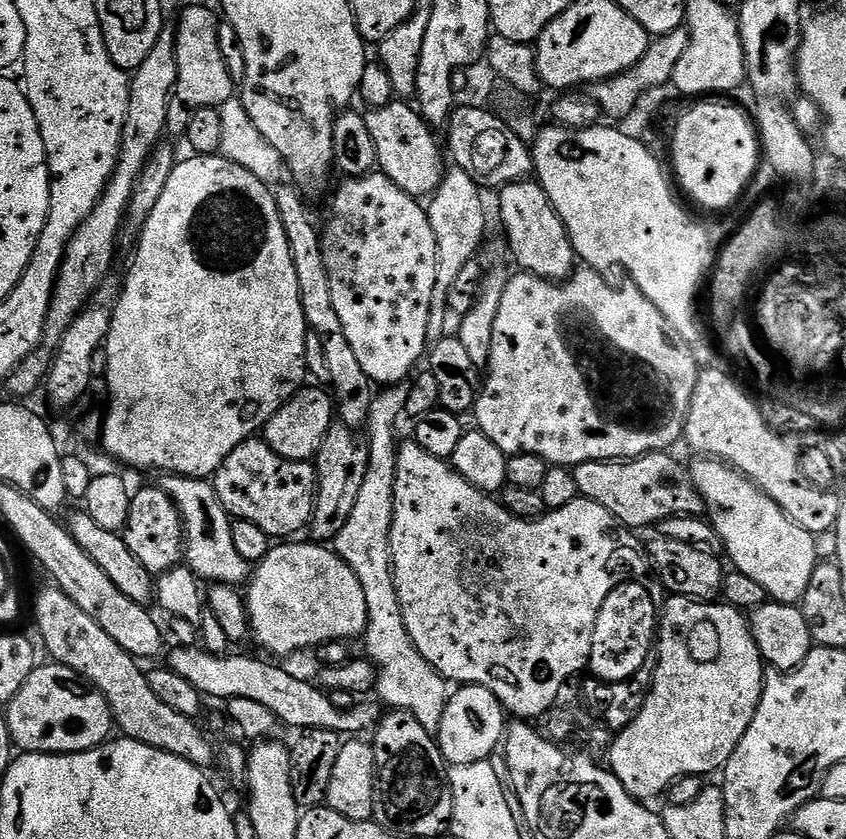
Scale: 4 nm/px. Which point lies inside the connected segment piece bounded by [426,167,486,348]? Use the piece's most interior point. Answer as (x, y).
(457, 215)

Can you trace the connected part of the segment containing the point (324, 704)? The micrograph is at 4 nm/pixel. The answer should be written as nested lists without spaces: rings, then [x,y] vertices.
[[[203,647],[176,648],[172,653],[167,653],[167,667],[174,674],[182,674],[186,682],[192,683],[205,698],[212,696],[221,702],[234,698],[251,698],[259,702],[275,714],[277,721],[289,724],[292,728],[307,730],[330,730],[341,734],[364,734],[364,731],[375,729],[381,715],[381,709],[376,709],[372,704],[353,703],[350,708],[339,708],[330,702],[329,693],[323,688],[279,668],[271,659],[255,660],[252,656],[234,656],[234,654],[216,655],[205,651]]]

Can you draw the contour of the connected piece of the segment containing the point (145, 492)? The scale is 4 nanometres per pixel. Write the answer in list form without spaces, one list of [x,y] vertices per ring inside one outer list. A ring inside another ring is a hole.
[[[159,486],[137,487],[133,491],[130,518],[126,518],[122,535],[126,546],[130,546],[130,554],[134,554],[134,558],[138,558],[150,573],[168,572],[184,559],[184,523],[180,511]]]

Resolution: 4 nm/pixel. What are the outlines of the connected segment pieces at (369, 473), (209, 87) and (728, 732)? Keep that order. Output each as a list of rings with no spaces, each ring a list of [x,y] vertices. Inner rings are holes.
[[[408,380],[400,381],[381,389],[372,397],[366,425],[368,441],[366,475],[362,480],[354,511],[350,514],[349,521],[336,535],[332,548],[358,574],[358,580],[365,591],[368,622],[362,643],[366,646],[365,655],[376,667],[376,694],[388,704],[387,707],[414,714],[427,733],[437,735],[442,714],[448,705],[450,688],[441,673],[434,670],[426,658],[419,654],[418,648],[414,646],[413,639],[406,630],[401,603],[398,602],[397,588],[393,582],[392,547],[389,542],[393,526],[394,478],[397,474],[399,452],[396,424],[400,416],[403,417],[405,413],[411,384]]]
[[[196,4],[182,13],[180,25],[175,25],[178,78],[168,107],[167,131],[171,135],[173,132],[183,137],[187,133],[190,118],[198,110],[219,108],[221,104],[233,99],[234,85],[230,70],[226,70],[226,62],[222,58],[222,46],[218,46],[218,30],[222,20],[217,13],[216,16],[210,9]]]
[[[685,596],[667,597],[668,601],[662,604],[662,611],[658,616],[658,652],[660,656],[656,660],[656,670],[652,678],[652,687],[644,700],[644,704],[636,712],[633,720],[615,733],[614,739],[607,745],[608,761],[607,767],[616,775],[618,782],[626,786],[626,790],[636,800],[641,802],[652,802],[655,796],[663,797],[671,784],[683,776],[702,776],[707,777],[708,772],[719,773],[724,767],[724,763],[734,754],[738,742],[746,734],[750,722],[760,705],[760,699],[764,693],[764,674],[766,665],[760,656],[758,646],[752,637],[752,631],[748,629],[748,616],[741,609],[732,608],[723,602],[705,602],[702,600],[691,600]]]

